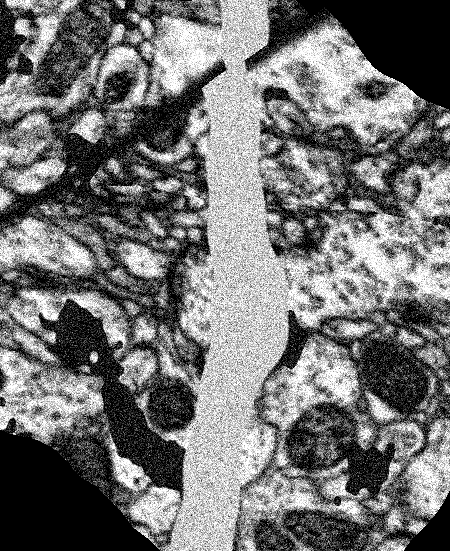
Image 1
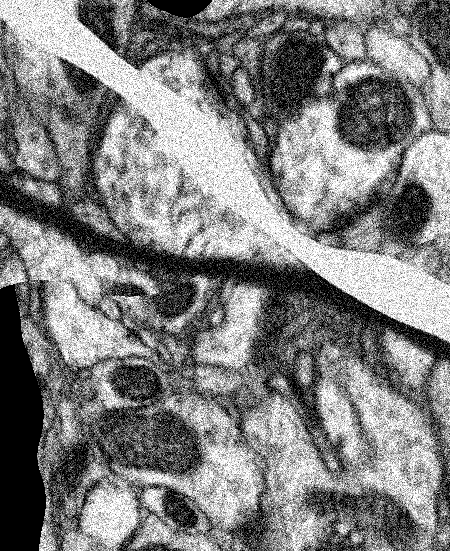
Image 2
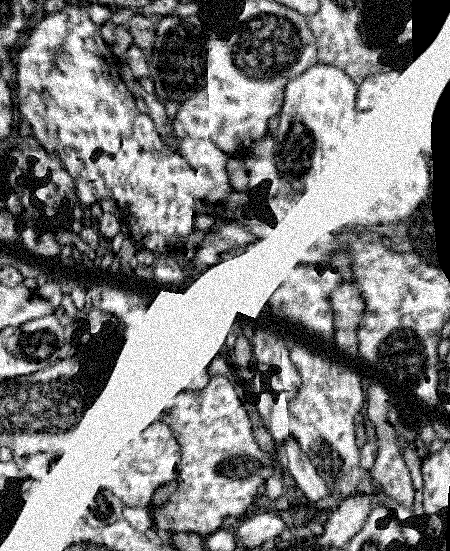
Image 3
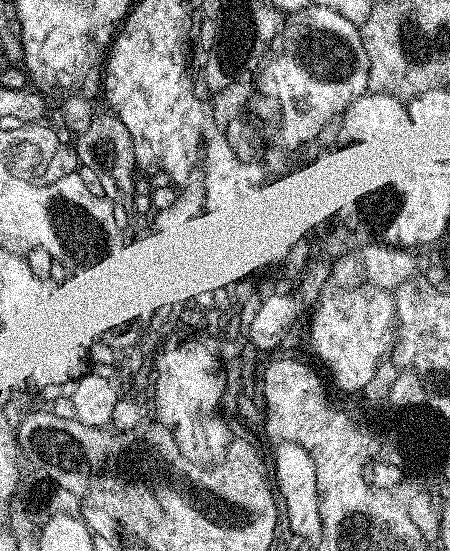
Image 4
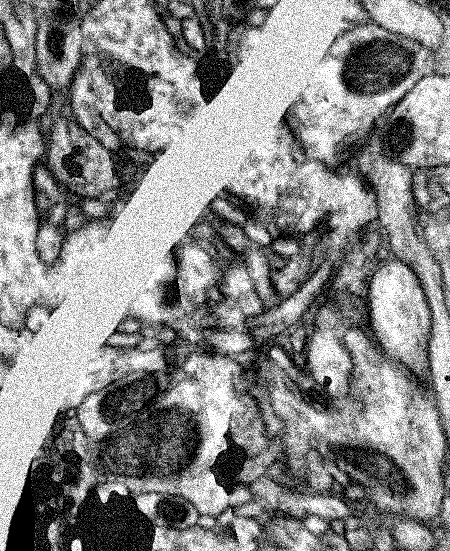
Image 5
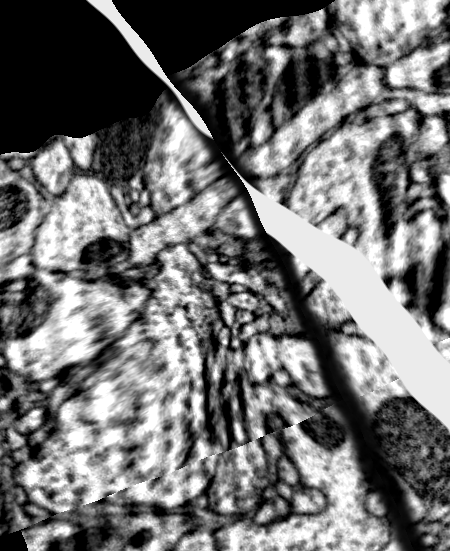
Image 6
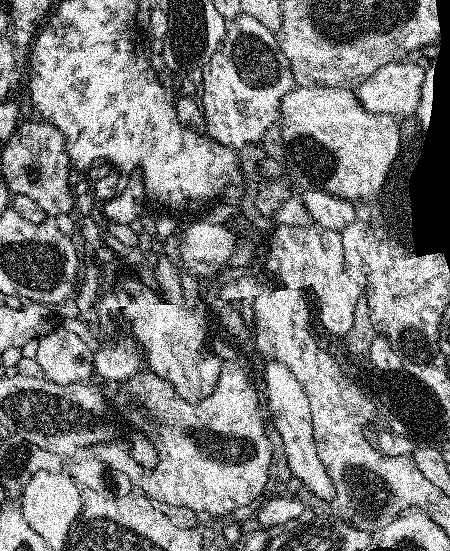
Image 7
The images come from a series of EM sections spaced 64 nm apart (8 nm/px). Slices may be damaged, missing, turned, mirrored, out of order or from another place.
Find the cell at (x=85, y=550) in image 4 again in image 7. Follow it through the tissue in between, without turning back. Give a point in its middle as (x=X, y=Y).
(x=51, y=502)

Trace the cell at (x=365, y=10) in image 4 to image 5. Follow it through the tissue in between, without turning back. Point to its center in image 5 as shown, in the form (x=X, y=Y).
(x=397, y=14)

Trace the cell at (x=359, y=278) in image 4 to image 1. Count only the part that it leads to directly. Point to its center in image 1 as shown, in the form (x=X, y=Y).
(x=144, y=330)

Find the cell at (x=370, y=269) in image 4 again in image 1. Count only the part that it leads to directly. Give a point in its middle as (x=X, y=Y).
(x=137, y=367)

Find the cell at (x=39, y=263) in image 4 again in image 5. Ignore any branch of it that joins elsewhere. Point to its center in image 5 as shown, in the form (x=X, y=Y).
(x=39, y=319)

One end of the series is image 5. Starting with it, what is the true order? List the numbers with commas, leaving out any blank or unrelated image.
5, 6, 2, 3, 1, 7, 4

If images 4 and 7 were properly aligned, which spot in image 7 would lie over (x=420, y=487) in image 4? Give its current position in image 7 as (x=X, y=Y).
(x=432, y=455)

